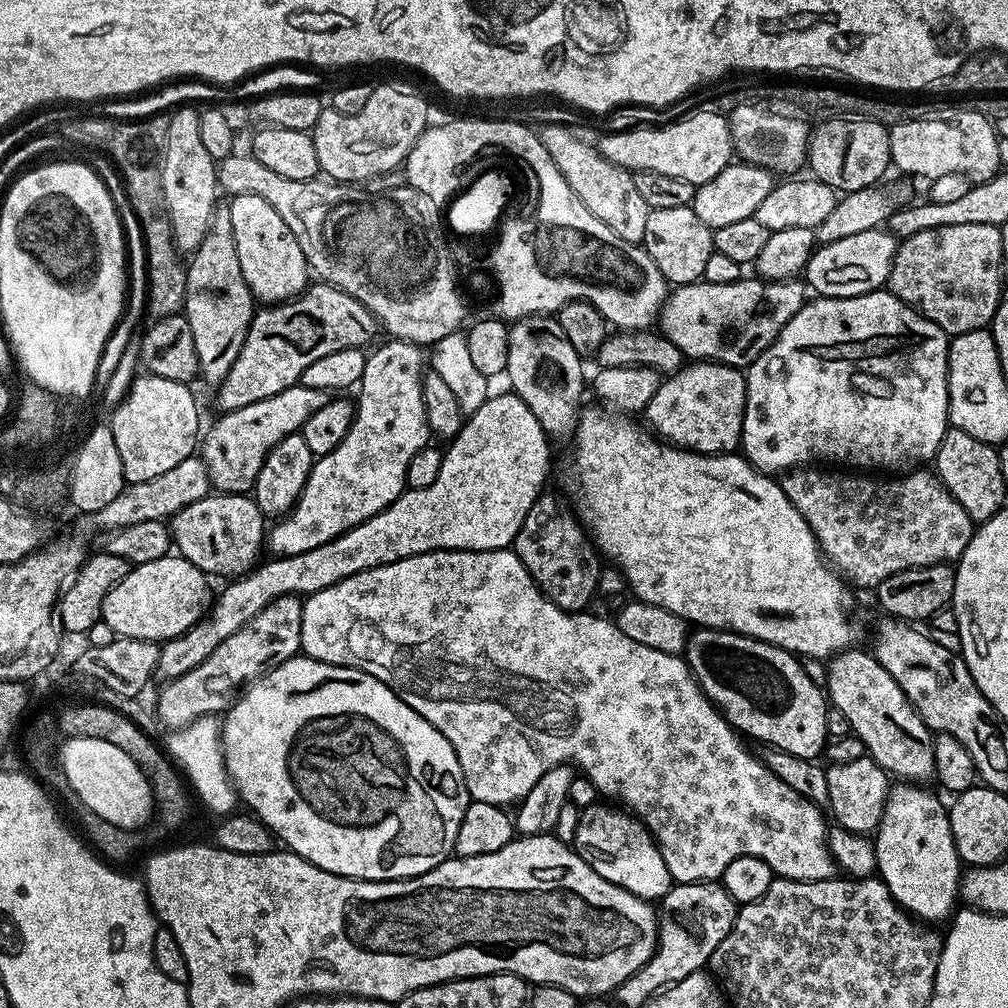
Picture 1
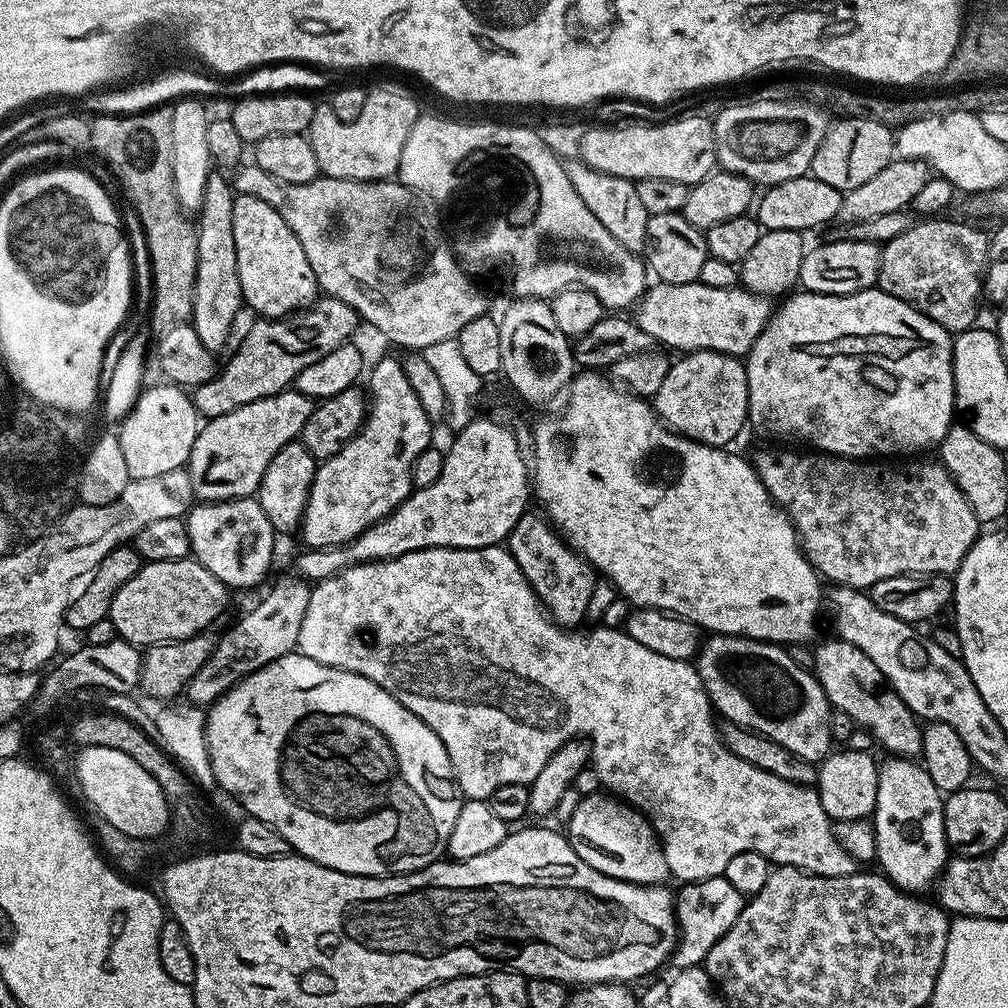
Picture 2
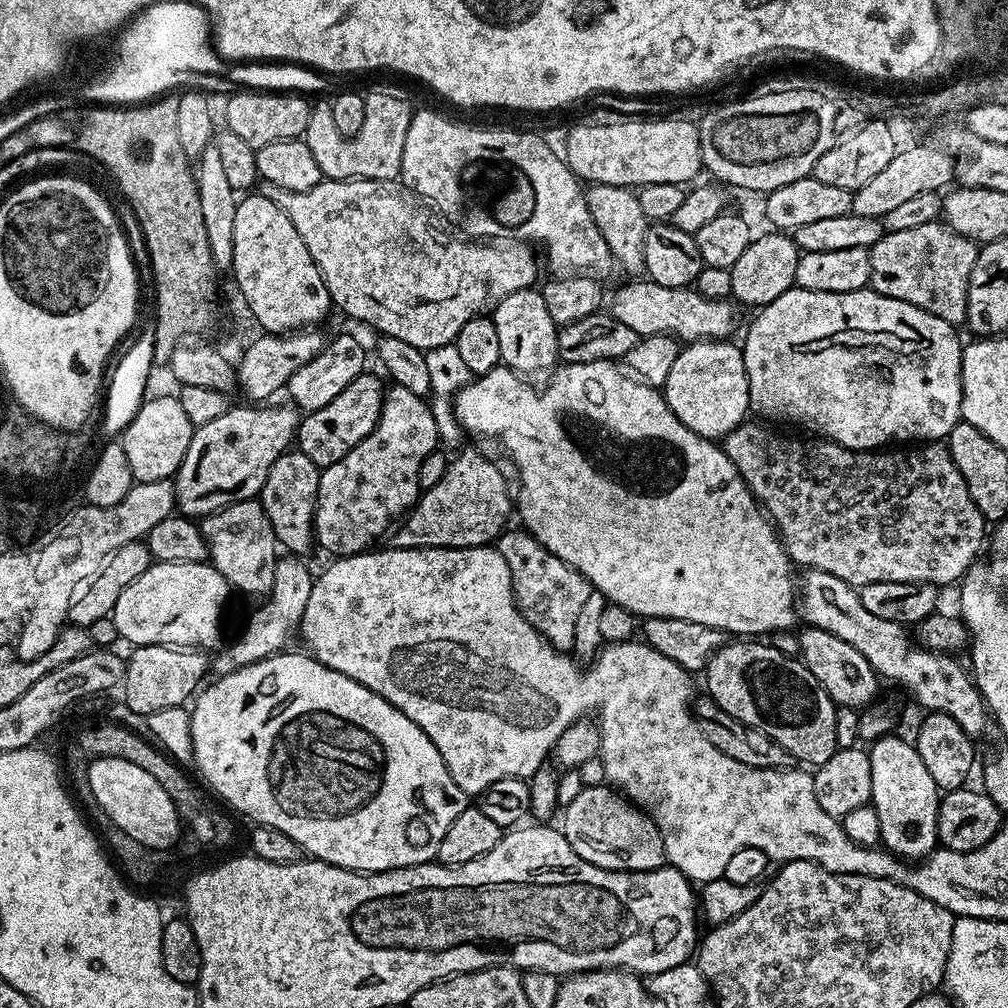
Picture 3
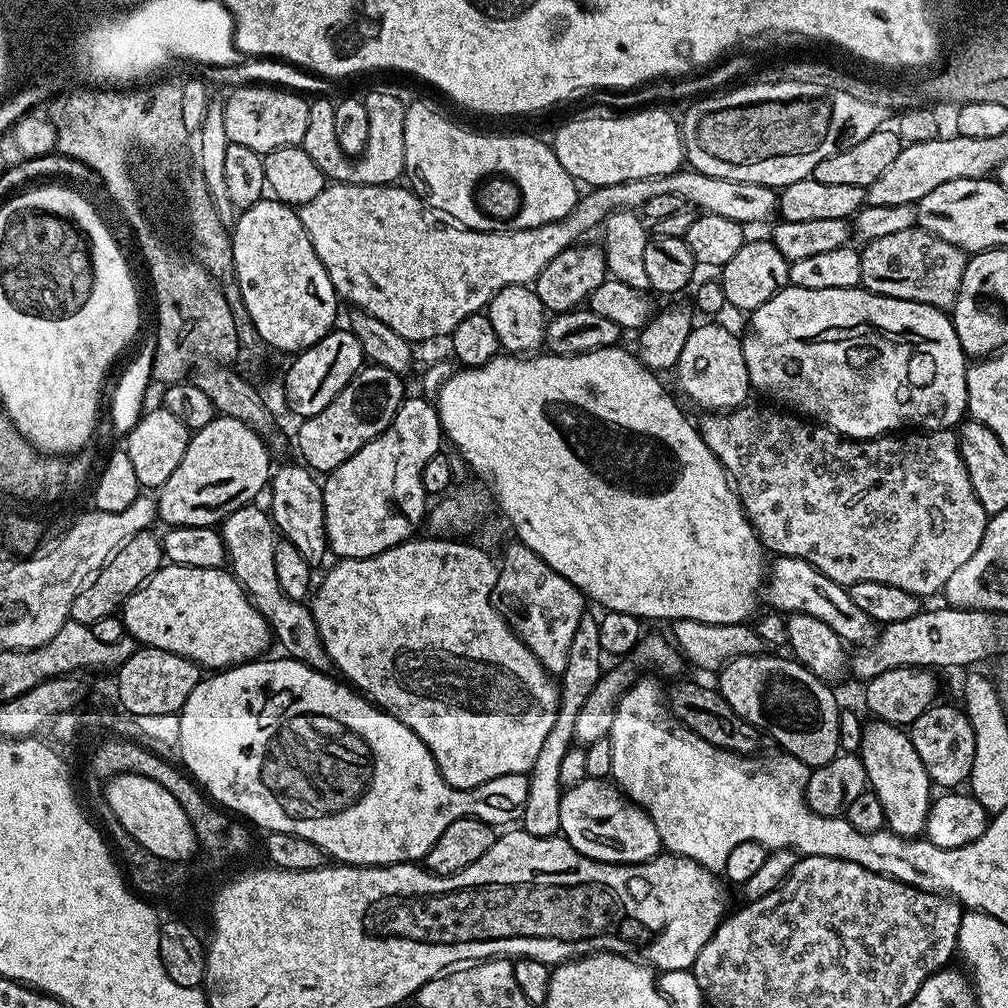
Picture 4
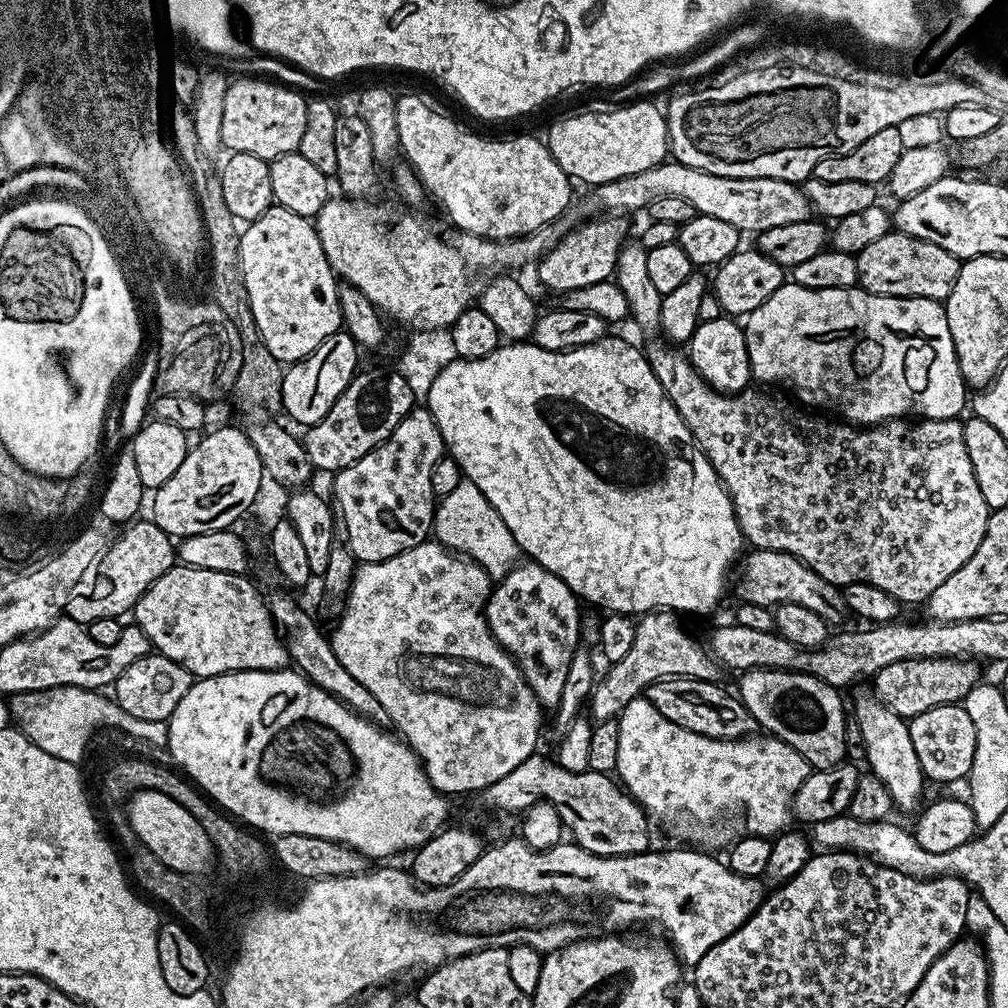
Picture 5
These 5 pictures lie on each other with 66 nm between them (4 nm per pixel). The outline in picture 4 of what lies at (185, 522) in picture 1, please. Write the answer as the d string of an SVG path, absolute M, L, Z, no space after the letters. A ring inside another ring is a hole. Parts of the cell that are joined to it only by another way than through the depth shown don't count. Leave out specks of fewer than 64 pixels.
M253 502L234 510L234 514L227 516L224 523L219 525L218 531L224 540L224 549L228 552L227 567L248 593L248 599L268 621L275 643L277 640L284 647L283 655L319 672L331 673L334 665L318 634L311 607L307 603L290 599L282 586L278 586L278 574L274 571L274 546L278 533L271 515Z

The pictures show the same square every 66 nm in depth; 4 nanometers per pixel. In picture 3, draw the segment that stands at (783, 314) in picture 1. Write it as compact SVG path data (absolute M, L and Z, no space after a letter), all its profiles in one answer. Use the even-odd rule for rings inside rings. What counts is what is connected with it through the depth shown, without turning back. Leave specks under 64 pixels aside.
M632 278L629 284L624 284L612 296L612 301L607 301L606 308L614 319L618 319L625 326L630 326L640 338L646 336L675 336L681 342L693 340L727 340L736 328L736 312L732 309L731 299L711 300L696 291L695 287L671 288L658 286L658 282L647 278Z

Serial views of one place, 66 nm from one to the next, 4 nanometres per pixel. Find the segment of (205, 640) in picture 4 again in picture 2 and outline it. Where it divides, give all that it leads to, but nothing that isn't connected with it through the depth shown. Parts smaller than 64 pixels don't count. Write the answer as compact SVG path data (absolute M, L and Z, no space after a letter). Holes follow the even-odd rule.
M195 558L145 563L138 574L114 594L110 618L119 639L137 646L168 644L171 640L185 640L208 630L219 618L227 596L230 589Z

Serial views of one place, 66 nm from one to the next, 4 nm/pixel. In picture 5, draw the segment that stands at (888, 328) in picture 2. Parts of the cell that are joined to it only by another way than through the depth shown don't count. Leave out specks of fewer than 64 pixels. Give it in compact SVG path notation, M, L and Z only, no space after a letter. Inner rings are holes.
M785 282L781 288L774 290L774 294L770 294L770 298L766 298L766 302L762 302L762 306L758 306L758 310L748 313L742 327L746 338L746 350L750 354L752 375L757 381L761 380L761 382L759 381L761 385L781 384L785 388L783 391L785 393L793 392L797 396L795 399L801 405L812 410L823 410L825 413L835 414L841 421L853 426L871 426L883 424L885 420L901 418L955 420L961 415L959 412L966 408L966 401L970 396L969 389L962 378L962 370L958 366L958 354L954 350L954 338L950 338L950 322L946 322L943 303L938 300L906 298L905 296L879 296L865 292L859 286L835 288L834 290L810 290L806 286Z

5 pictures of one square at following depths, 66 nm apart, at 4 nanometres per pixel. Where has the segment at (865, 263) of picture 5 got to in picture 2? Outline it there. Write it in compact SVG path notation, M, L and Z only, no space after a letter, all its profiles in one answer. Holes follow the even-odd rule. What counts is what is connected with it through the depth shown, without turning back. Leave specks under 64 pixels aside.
M924 218L913 223L898 238L888 240L880 249L880 269L876 284L886 294L906 302L911 308L916 308L922 314L929 316L938 326L942 326L953 334L965 332L977 323L976 311L982 301L982 281L984 270L988 267L989 233L979 232L975 223L960 220L940 220L944 218Z

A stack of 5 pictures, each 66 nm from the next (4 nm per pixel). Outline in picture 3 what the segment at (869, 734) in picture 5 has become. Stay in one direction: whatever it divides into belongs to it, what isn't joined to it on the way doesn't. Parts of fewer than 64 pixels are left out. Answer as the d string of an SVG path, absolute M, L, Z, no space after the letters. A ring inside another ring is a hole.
M889 734L871 741L867 749L870 758L871 806L882 825L880 844L887 851L908 862L919 862L936 851L938 841L938 810L941 789L937 788L926 762L918 754L915 743L903 740L897 734Z

